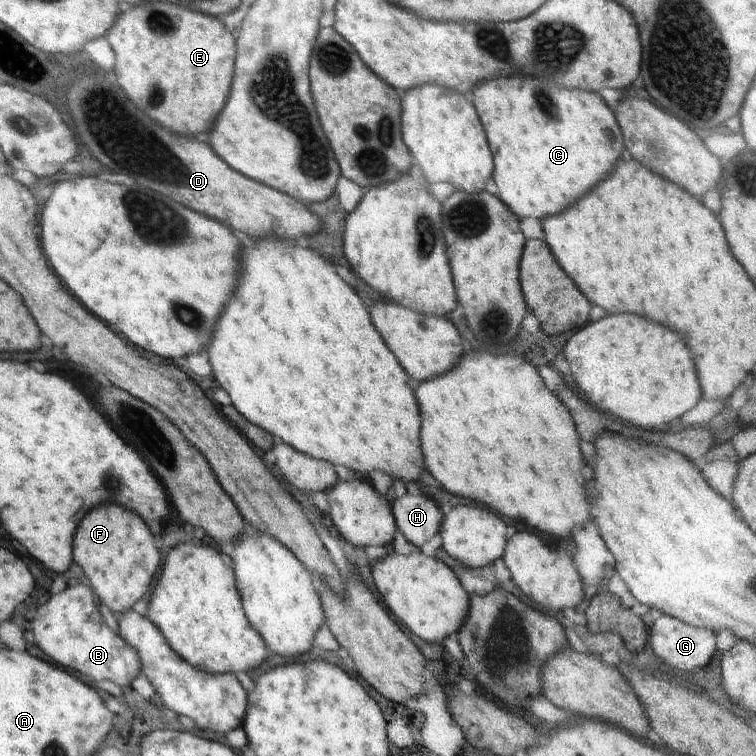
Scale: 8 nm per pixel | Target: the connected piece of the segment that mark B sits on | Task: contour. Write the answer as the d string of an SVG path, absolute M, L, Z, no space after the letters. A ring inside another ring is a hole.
M69 584L66 590L50 596L46 602L36 606L36 624L32 620L34 640L38 648L56 664L64 664L64 668L70 668L74 672L80 670L82 676L88 676L94 682L110 680L127 690L140 672L140 658L136 650L122 640L119 633L108 628L98 615L92 596L94 592L90 592L90 588L82 584Z

